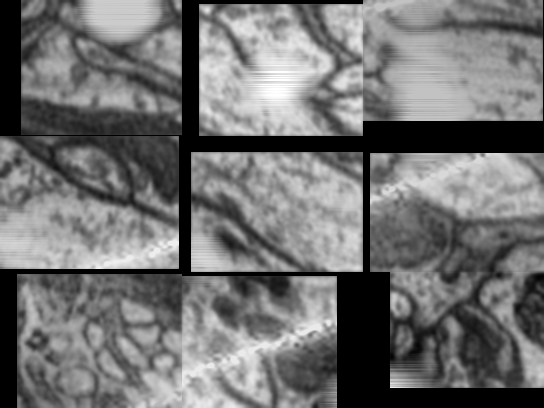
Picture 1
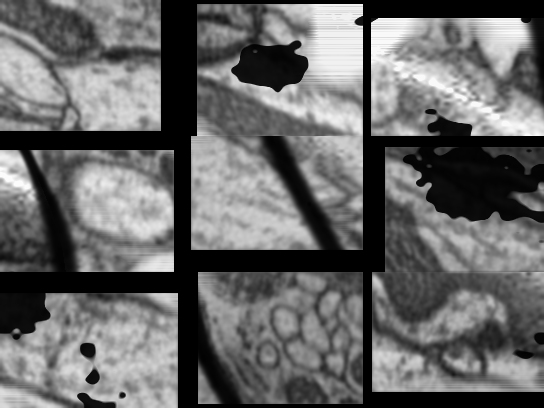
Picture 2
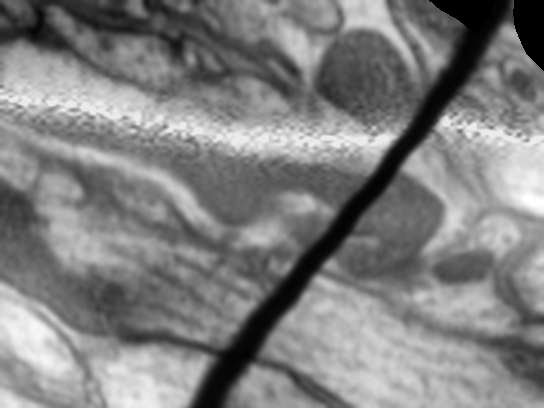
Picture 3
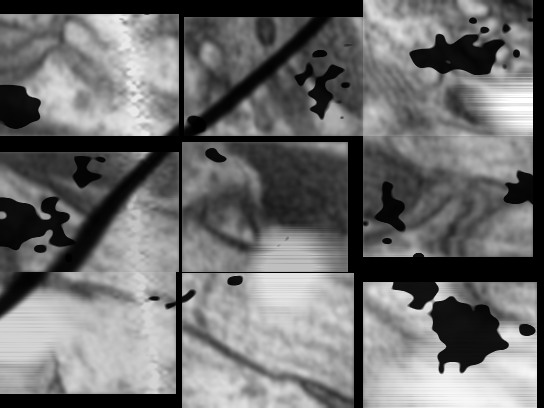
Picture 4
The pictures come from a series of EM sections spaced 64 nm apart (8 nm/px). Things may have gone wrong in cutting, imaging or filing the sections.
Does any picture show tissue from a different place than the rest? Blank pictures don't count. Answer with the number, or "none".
none

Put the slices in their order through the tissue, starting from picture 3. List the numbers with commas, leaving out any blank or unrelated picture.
3, 2, 4, 1

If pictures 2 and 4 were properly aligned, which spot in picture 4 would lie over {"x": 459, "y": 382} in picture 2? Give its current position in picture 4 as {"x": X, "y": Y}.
{"x": 229, "y": 251}

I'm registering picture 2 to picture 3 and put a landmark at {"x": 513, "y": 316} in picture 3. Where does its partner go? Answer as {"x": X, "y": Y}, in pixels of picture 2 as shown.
{"x": 348, "y": 190}

